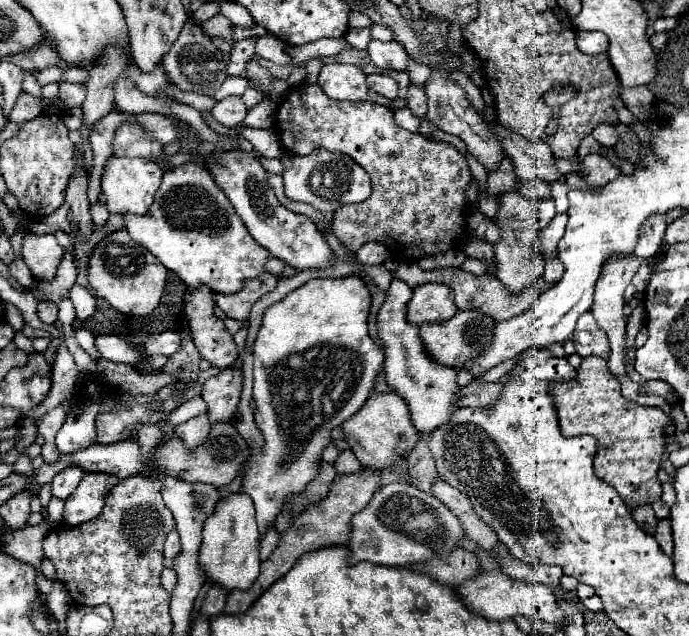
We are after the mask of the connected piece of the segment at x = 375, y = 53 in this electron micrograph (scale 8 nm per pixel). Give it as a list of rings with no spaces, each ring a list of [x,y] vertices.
[[[372,40],[366,50],[370,54],[370,60],[382,70],[400,70],[402,72],[408,68],[408,54],[406,54],[404,46],[398,44],[396,40],[390,40],[390,42]]]

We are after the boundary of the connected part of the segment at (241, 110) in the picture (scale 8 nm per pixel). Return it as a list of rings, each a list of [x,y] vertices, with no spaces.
[[[228,96],[228,98],[220,100],[220,102],[214,106],[212,116],[214,116],[220,124],[224,124],[224,126],[228,126],[228,128],[234,128],[234,126],[238,126],[238,124],[244,120],[246,112],[248,112],[248,110],[246,110],[246,104],[244,104],[242,96]]]

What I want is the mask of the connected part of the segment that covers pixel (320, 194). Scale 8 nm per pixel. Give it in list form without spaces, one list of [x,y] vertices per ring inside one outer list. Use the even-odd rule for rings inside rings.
[[[314,150],[308,156],[284,154],[282,164],[284,164],[282,178],[284,178],[286,198],[310,204],[322,214],[330,214],[344,204],[362,202],[372,192],[368,172],[362,166],[358,166],[352,158],[348,158],[346,154],[328,152],[328,150]]]

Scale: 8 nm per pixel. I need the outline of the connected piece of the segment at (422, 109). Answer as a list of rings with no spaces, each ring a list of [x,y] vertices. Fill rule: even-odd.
[[[416,84],[408,86],[408,108],[420,118],[426,116],[426,92],[424,92],[424,86],[416,86]]]

